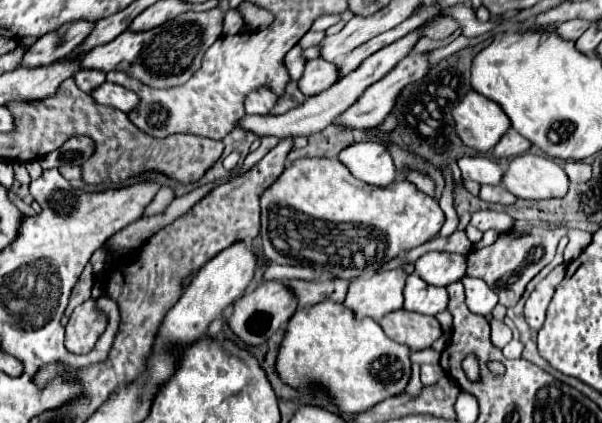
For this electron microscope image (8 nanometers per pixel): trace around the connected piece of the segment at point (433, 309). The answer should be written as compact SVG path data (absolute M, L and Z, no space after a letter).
M414 272L408 274L406 286L404 286L404 308L406 310L434 316L446 310L446 304L448 304L446 288L430 286Z

